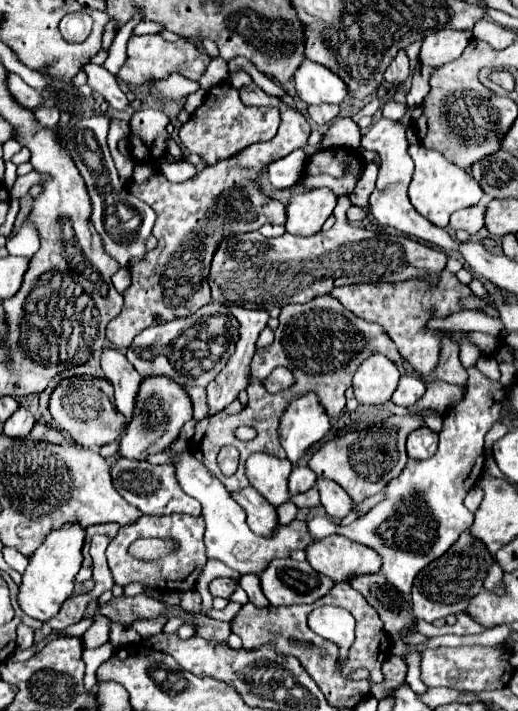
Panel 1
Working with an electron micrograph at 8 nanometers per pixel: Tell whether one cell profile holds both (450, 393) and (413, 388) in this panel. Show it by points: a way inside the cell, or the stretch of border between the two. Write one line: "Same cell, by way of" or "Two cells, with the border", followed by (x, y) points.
Two cells, with the border (408, 409), (409, 407), (414, 407), (424, 397), (424, 394), (427, 390), (427, 383)

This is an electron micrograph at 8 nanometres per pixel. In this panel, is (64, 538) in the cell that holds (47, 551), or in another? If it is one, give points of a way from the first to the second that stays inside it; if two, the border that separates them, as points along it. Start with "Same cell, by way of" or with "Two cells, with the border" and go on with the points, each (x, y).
Same cell, by way of (58, 549)

